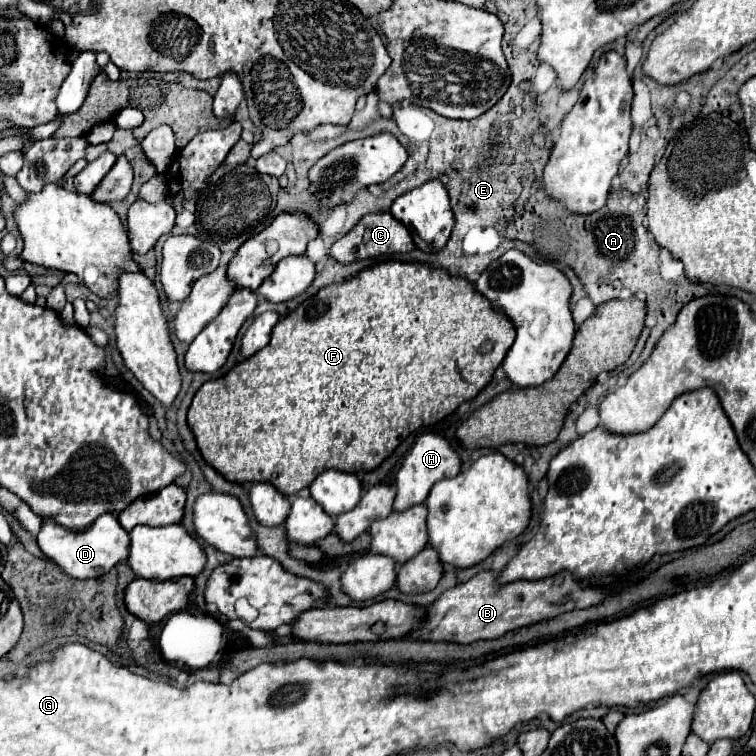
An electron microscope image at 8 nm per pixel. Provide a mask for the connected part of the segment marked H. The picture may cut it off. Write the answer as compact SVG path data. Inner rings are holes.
M437 434L419 436L419 440L411 448L411 452L405 456L405 460L397 472L397 478L395 478L397 496L393 502L393 510L401 512L401 510L407 510L415 504L423 504L435 482L439 482L443 478L453 478L459 474L459 470L461 470L461 460L453 452L453 448L449 446L449 442L445 438L441 438Z

